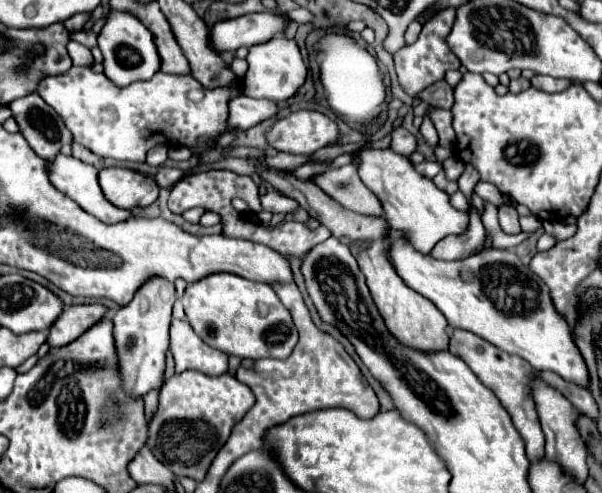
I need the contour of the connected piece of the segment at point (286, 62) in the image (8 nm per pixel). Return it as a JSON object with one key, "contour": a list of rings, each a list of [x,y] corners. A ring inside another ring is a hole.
{"contour":[[[276,36],[274,40],[252,46],[246,60],[248,60],[250,68],[244,76],[244,94],[250,96],[250,98],[268,98],[268,100],[274,100],[274,102],[288,100],[306,82],[308,68],[302,62],[300,50],[298,50],[294,40],[288,40],[284,36]]]}

